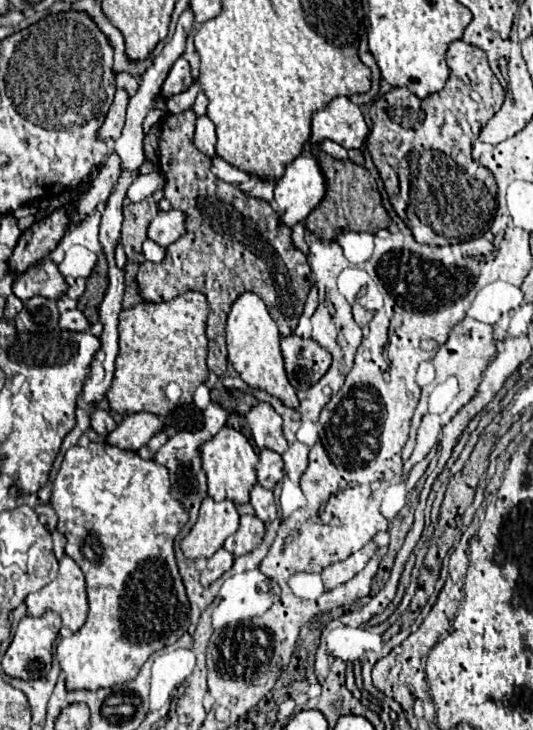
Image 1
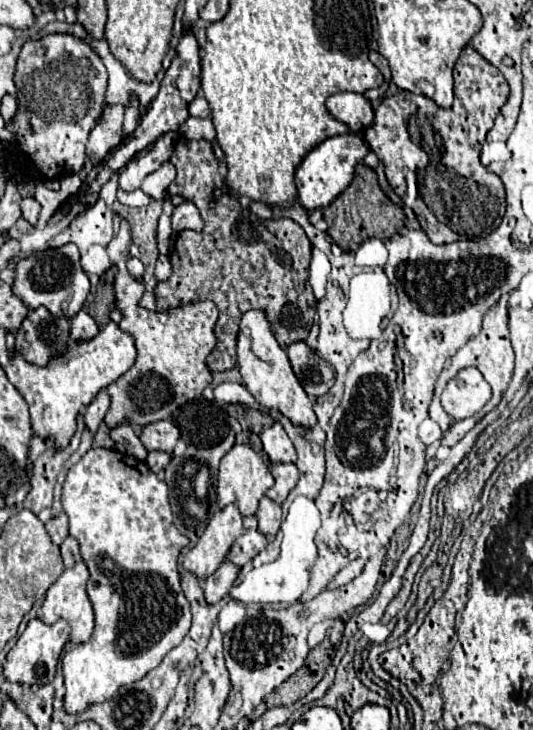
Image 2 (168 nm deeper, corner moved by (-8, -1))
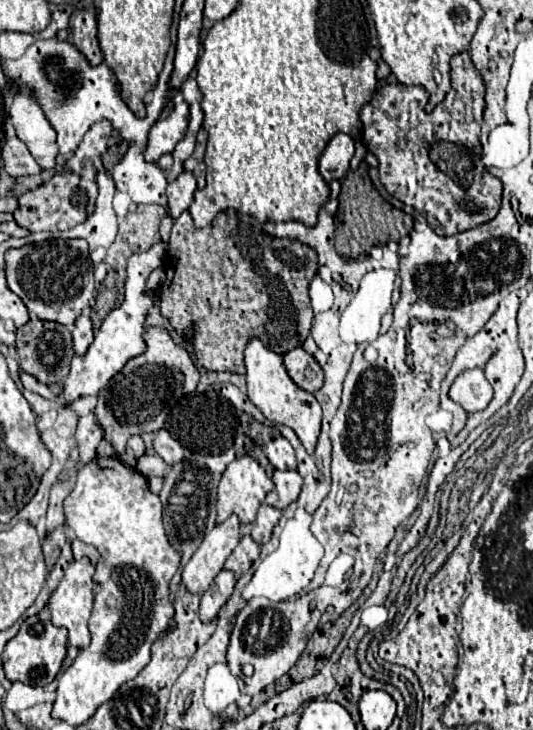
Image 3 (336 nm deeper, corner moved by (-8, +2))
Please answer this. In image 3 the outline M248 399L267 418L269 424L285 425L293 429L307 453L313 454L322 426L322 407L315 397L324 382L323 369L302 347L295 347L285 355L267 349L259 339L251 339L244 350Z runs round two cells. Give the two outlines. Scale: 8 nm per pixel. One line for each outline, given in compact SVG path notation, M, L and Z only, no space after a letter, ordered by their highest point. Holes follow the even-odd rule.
M251 339L244 350L248 399L267 418L269 424L293 429L307 453L313 454L322 426L322 407L314 393L295 385L283 365L283 356L267 349L259 339Z
M295 347L282 356L283 365L295 385L314 394L321 389L324 373L314 355L310 355L302 347Z

